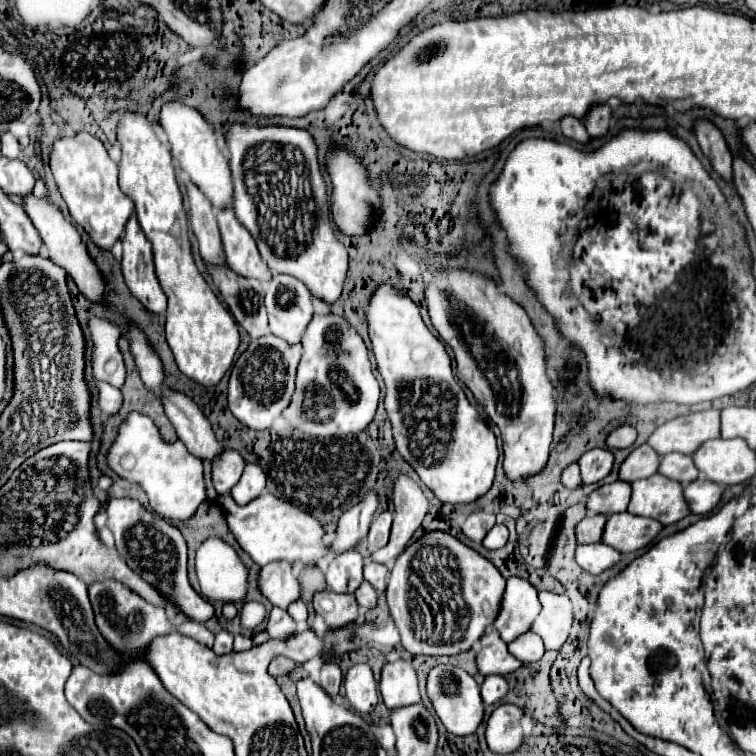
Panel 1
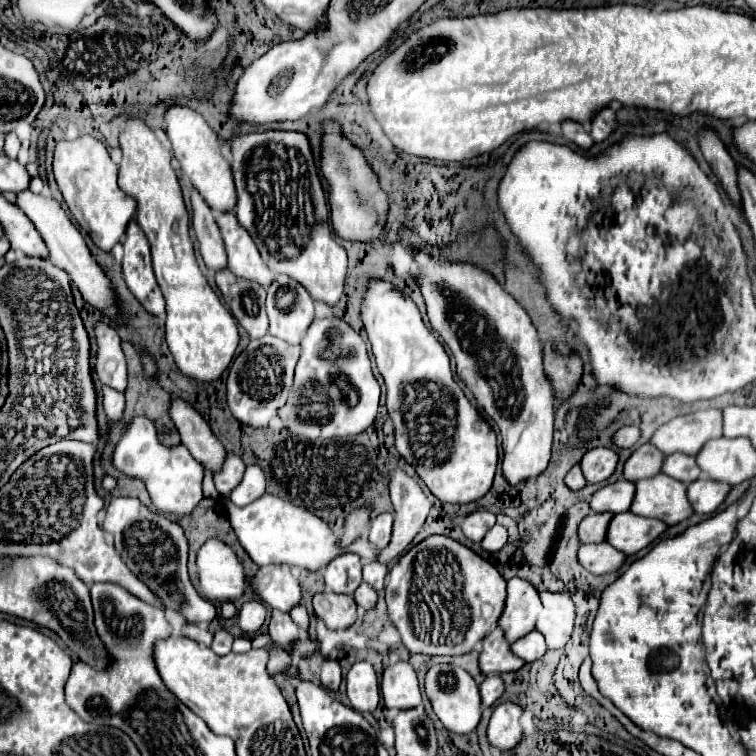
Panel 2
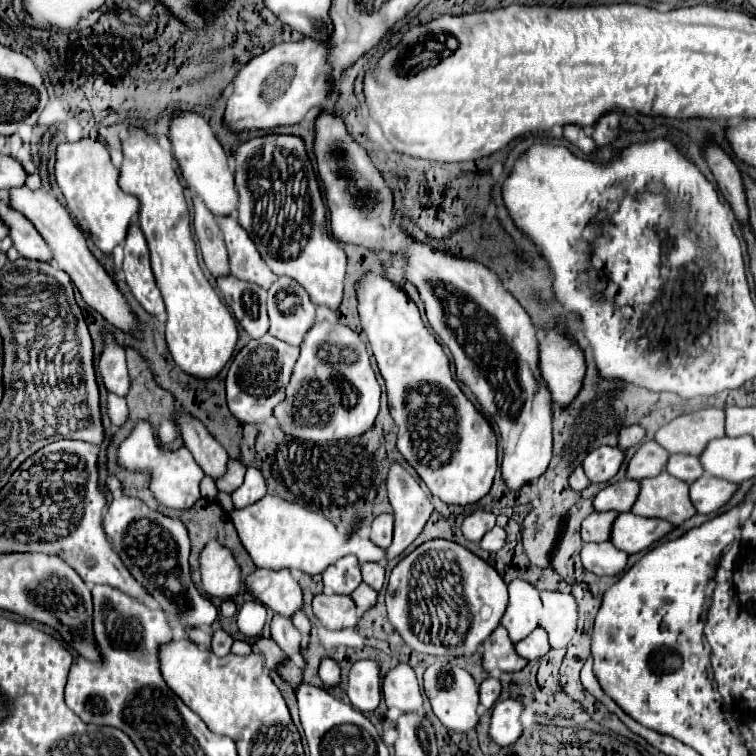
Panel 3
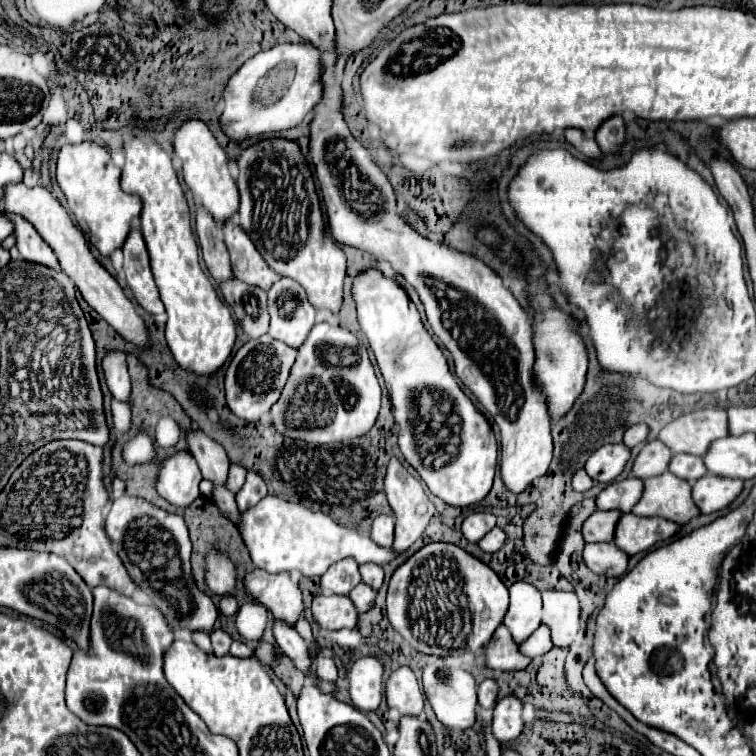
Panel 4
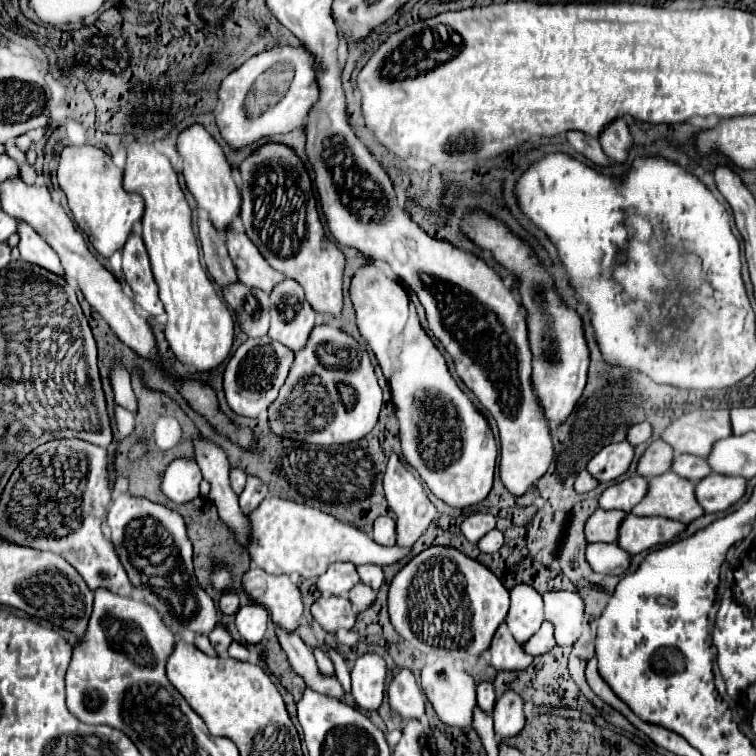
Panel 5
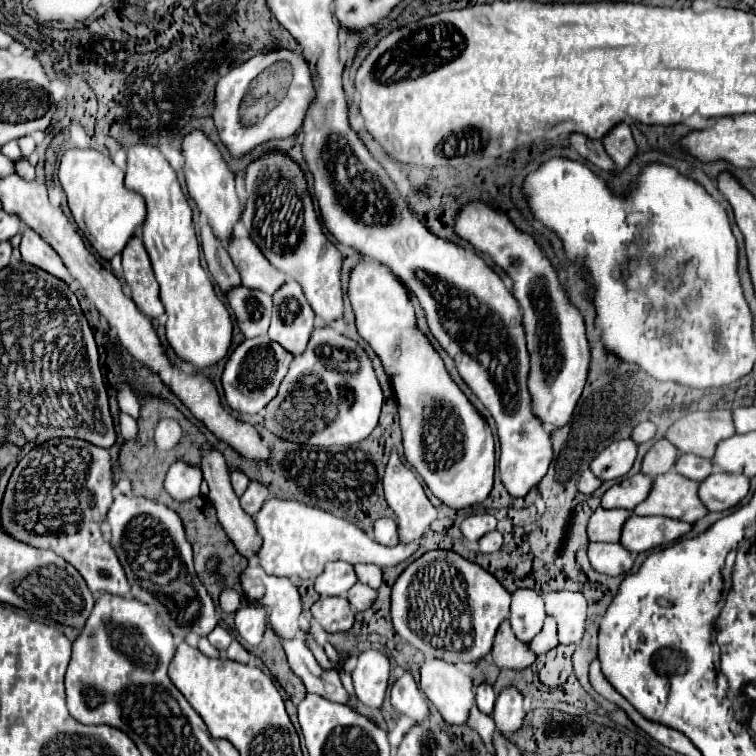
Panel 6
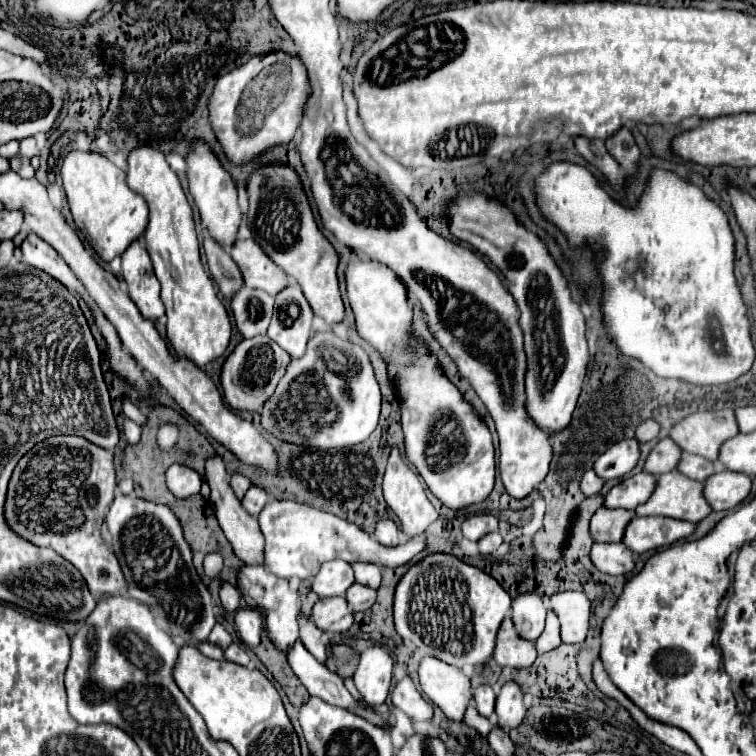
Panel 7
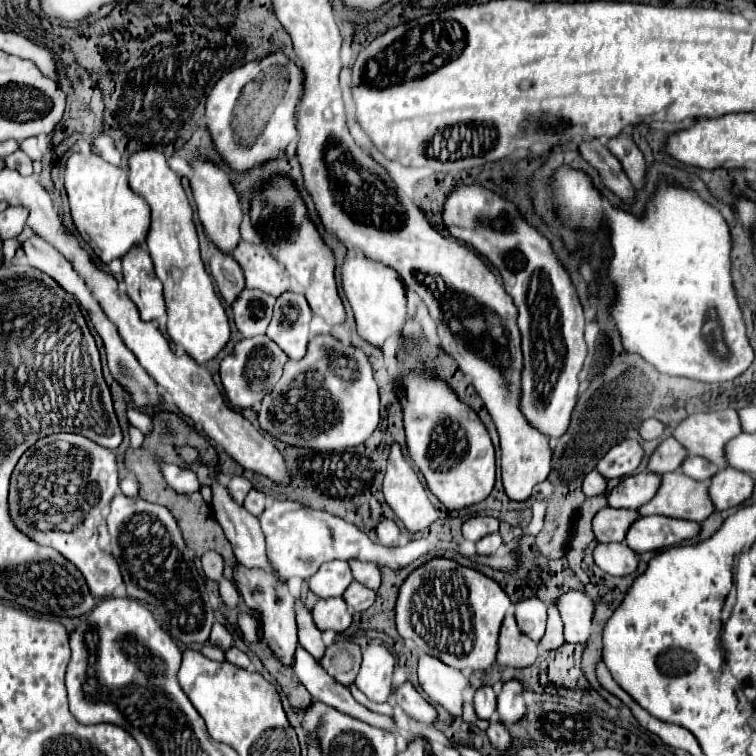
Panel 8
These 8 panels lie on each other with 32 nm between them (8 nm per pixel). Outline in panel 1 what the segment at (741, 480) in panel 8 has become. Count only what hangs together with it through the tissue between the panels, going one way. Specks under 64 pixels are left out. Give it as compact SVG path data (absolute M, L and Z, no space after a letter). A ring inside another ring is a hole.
M698 478L684 486L684 500L688 502L692 514L708 514L718 504L722 490L724 490L722 486Z

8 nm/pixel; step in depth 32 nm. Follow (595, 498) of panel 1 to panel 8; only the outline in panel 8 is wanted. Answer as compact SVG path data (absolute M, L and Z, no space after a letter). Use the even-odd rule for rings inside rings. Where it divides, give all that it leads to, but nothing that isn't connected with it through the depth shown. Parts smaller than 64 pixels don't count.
M640 472L640 474L626 476L616 488L610 490L608 506L636 510L656 494L658 486L660 486L660 476L652 472Z

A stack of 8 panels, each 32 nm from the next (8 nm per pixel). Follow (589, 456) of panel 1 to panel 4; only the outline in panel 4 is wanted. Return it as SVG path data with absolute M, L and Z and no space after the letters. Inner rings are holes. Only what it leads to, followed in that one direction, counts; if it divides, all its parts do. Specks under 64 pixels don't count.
M624 444L602 446L590 454L590 458L584 464L584 470L594 482L610 482L622 472L628 458L630 448L626 448Z

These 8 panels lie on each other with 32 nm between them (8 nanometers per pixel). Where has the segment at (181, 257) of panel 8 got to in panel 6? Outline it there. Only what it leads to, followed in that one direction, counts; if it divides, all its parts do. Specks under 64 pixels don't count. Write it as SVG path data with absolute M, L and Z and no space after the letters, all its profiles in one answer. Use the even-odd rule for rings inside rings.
M134 144L128 148L128 166L124 184L146 200L146 220L142 240L148 250L156 280L160 284L160 300L166 308L166 338L176 356L198 370L218 364L232 344L232 318L224 302L216 296L214 286L200 266L198 240L192 226L192 210L178 184L178 176L170 162L150 144Z

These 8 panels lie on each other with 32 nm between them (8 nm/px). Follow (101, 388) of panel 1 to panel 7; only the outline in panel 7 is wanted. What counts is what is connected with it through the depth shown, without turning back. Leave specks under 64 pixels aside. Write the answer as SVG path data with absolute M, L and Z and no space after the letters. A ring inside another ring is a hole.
M124 416L124 436L130 444L136 444L140 440L140 426L126 416Z

